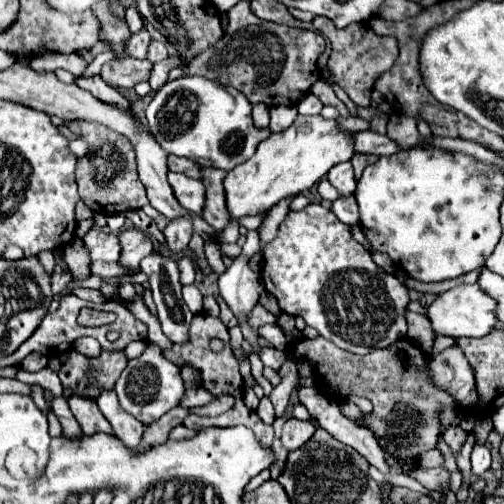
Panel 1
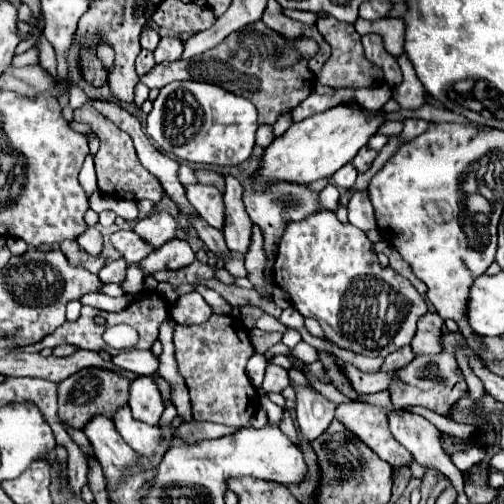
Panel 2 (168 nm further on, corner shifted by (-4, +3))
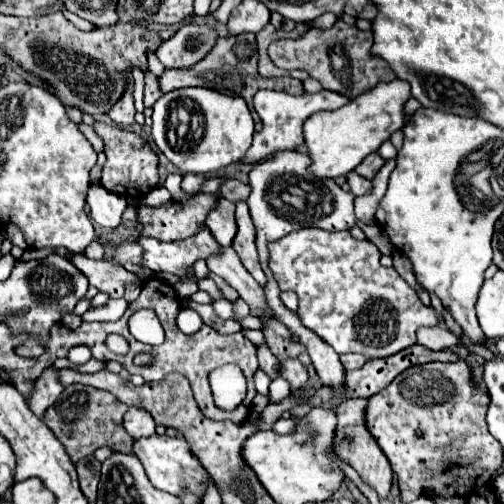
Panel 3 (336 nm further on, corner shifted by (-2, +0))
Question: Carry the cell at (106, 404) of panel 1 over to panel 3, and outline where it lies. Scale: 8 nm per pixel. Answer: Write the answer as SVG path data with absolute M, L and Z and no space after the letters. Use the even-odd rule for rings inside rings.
M154 434L152 438L140 438L134 442L134 454L144 464L144 470L156 488L168 494L174 494L174 496L182 496L184 492L190 492L190 494L196 494L198 498L204 498L210 476L200 466L200 462L190 454L184 438L168 438L166 434L164 436Z

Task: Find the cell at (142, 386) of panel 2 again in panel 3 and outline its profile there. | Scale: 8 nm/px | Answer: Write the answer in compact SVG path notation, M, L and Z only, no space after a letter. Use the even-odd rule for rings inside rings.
M128 408L128 412L124 414L124 430L136 440L136 438L148 438L154 434L154 420L148 412L138 410L138 408Z

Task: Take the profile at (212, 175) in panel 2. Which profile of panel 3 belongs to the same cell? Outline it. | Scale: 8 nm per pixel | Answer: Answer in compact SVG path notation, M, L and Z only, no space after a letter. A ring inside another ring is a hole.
M226 180L220 188L222 196L228 198L230 202L246 202L248 194L250 194L250 186L242 184L240 180Z

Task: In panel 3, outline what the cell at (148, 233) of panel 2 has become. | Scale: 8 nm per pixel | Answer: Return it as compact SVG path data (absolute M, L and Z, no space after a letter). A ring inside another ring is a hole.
M198 194L184 204L166 202L162 206L138 206L138 222L142 224L142 236L164 242L192 238L200 226L206 224L206 216L216 208L218 194Z

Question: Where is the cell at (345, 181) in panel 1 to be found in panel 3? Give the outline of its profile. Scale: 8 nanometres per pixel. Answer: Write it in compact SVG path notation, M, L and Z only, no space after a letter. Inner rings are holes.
M350 172L348 174L348 184L350 184L350 190L356 194L356 196L362 196L362 194L368 194L372 190L372 182L358 176L356 172Z

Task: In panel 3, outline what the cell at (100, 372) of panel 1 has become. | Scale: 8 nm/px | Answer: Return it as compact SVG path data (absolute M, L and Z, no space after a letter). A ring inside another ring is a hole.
M72 384L68 386L60 398L46 410L42 422L56 434L64 450L68 452L72 462L78 462L80 458L90 456L100 446L110 446L116 452L132 452L132 438L122 428L122 418L126 414L128 406L124 406L114 394L108 390L98 390L92 386Z

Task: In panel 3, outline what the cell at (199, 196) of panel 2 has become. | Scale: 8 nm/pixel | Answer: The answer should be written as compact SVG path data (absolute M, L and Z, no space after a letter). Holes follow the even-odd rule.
M220 198L218 200L218 206L208 214L206 218L206 226L208 230L212 232L212 236L216 238L216 242L226 248L226 246L232 246L232 238L236 236L236 218L234 218L234 210L236 206L226 200L226 198Z

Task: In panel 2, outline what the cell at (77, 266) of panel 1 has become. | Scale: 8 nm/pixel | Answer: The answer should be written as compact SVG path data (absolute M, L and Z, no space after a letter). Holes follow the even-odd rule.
M96 227L86 229L76 241L78 241L78 245L80 245L86 253L90 253L90 255L94 255L94 257L98 257L98 255L102 253L102 235L100 235L100 231L98 231Z

